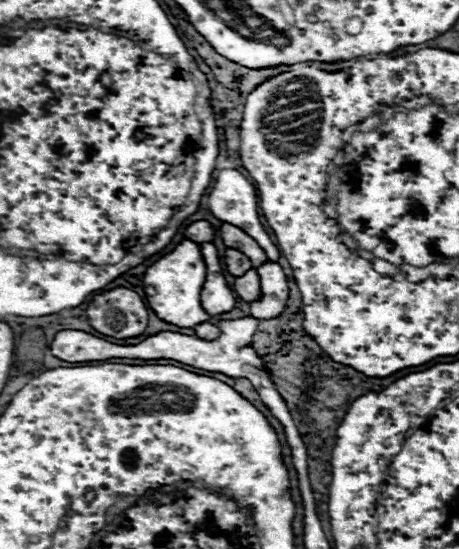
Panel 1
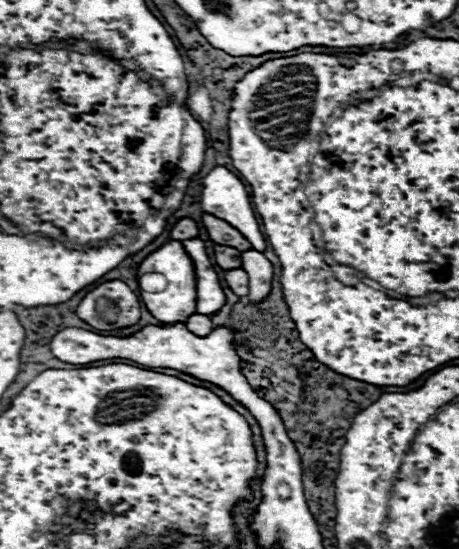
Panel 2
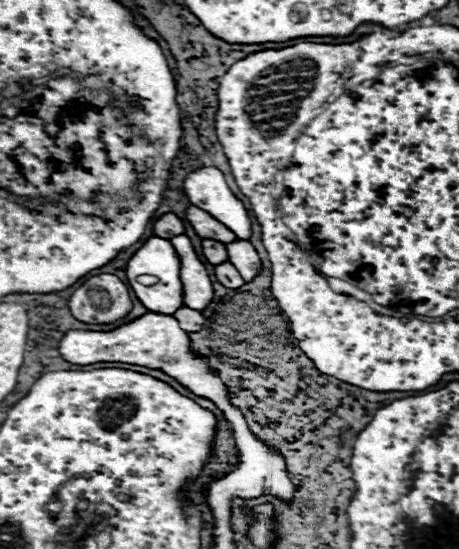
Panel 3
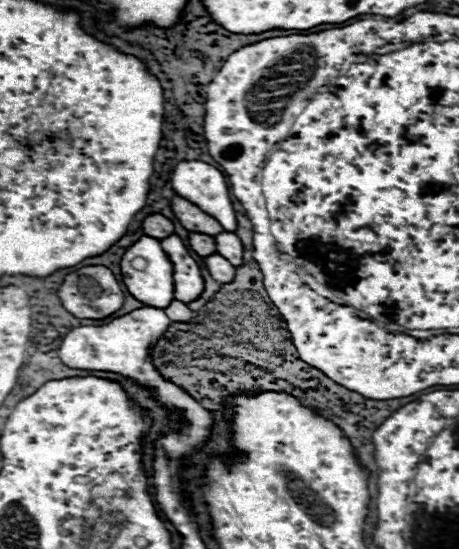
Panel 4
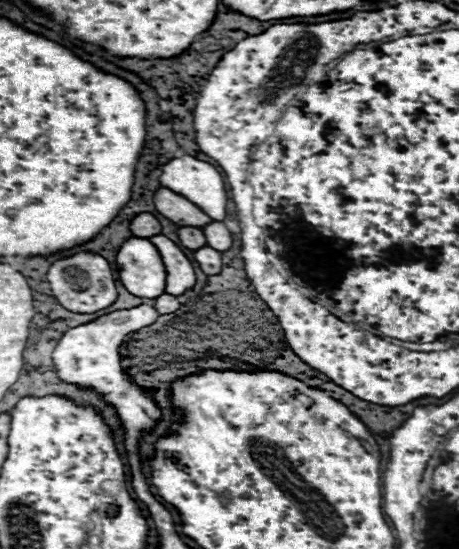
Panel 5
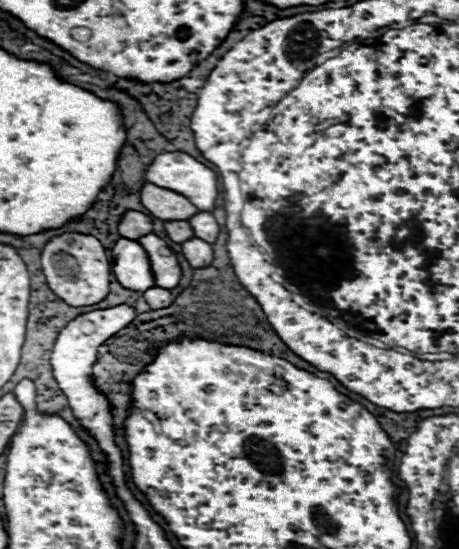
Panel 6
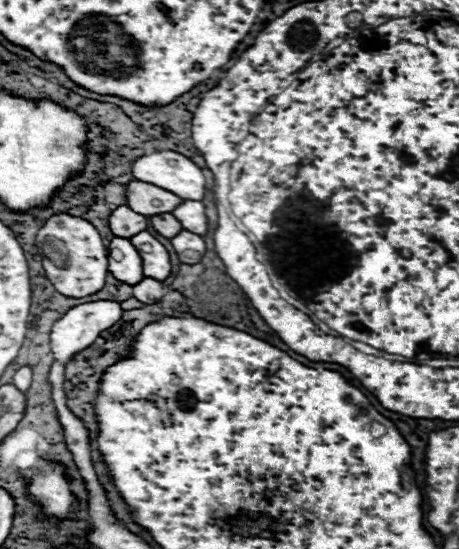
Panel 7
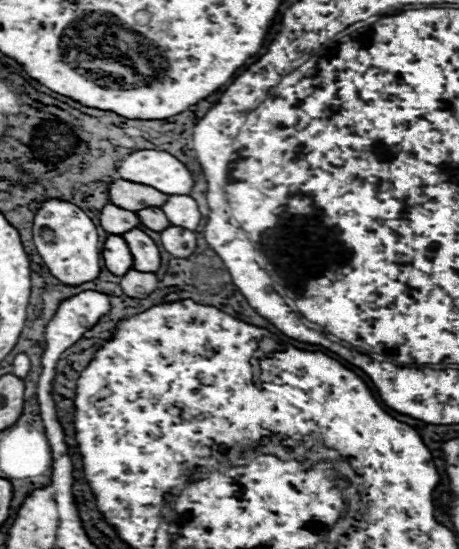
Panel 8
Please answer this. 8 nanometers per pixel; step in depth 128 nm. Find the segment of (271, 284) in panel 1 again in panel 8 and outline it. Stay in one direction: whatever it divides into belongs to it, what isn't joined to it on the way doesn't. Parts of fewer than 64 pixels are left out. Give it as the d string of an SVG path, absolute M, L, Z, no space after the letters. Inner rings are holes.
M168 196L168 202L162 206L162 212L170 218L170 224L182 226L188 230L196 230L202 214L192 196Z

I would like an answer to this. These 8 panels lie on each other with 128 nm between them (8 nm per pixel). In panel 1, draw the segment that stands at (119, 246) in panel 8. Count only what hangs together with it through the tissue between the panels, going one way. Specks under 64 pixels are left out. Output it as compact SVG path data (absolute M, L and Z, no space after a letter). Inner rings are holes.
M184 240L180 242L170 254L162 256L158 262L154 262L144 276L146 286L154 286L156 294L148 296L148 306L156 312L156 316L168 324L180 326L180 328L194 328L196 324L208 322L210 314L202 308L200 292L206 282L206 262L202 262L202 252L196 242Z

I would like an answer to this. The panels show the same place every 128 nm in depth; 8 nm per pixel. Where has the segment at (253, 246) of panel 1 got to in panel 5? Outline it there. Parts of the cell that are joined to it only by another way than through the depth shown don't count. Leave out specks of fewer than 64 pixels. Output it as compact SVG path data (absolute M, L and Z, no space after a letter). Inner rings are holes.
M160 188L154 196L154 204L156 210L166 216L168 220L172 220L178 226L194 226L194 228L204 228L212 222L212 218L208 214L204 214L196 204L192 204L190 200L174 194L168 188Z

